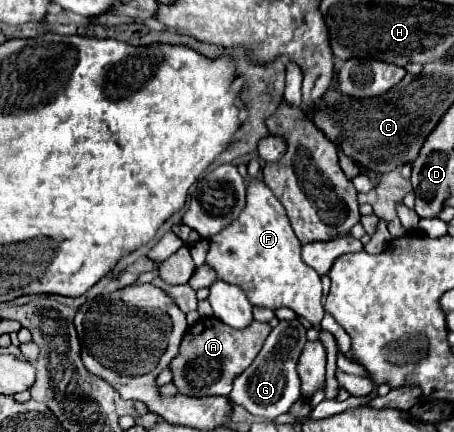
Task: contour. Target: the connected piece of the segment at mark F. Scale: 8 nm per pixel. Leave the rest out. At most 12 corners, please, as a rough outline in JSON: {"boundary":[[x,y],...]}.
{"boundary":[[260,180],[206,264],[252,306],[324,318],[284,206]]}

